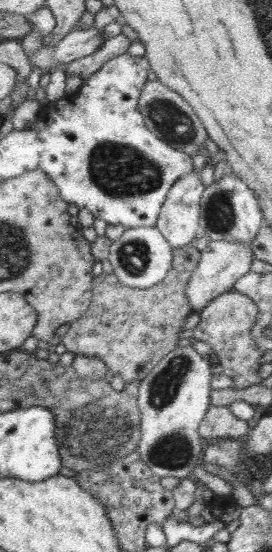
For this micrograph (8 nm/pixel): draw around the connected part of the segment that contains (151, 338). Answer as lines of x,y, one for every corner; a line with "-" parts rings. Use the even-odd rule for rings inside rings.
197,244
174,248
168,276
148,289
128,287
117,281
113,274
94,277
90,307
81,318
70,323
60,349
101,359
112,375
123,377
125,383
141,382
167,353
177,348
184,323
193,314
186,298
186,284
200,259
201,247

